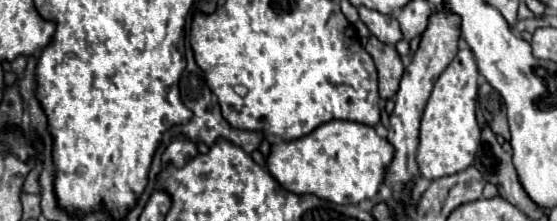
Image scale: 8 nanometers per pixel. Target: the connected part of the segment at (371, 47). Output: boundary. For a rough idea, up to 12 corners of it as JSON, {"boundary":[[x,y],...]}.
{"boundary":[[369,37],[365,51],[379,73],[379,95],[397,93],[403,61],[395,45]]}

